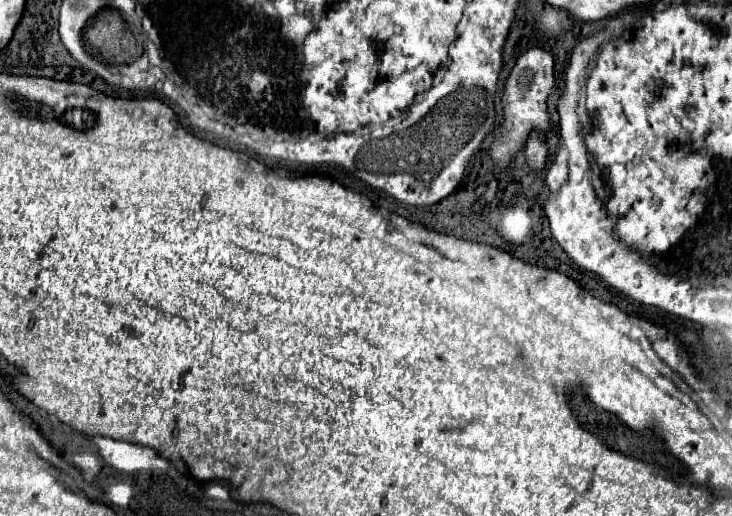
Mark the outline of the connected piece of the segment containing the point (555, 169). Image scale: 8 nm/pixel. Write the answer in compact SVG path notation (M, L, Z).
M551 163L547 167L547 173L545 173L545 183L551 191L557 191L561 183L565 183L565 177L567 177L567 165L559 165L559 163Z

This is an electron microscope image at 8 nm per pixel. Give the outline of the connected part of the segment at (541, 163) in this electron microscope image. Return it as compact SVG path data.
M531 131L529 133L527 145L525 145L525 155L527 155L527 163L531 165L531 169L541 171L545 167L545 161L547 161L547 145L539 137L537 131Z

